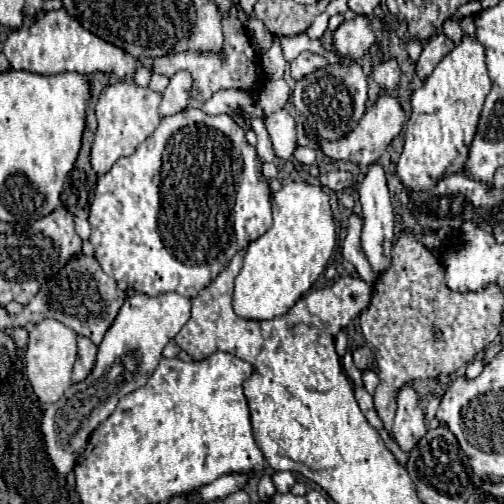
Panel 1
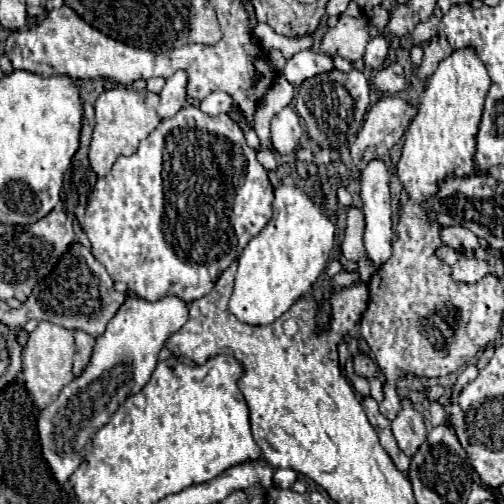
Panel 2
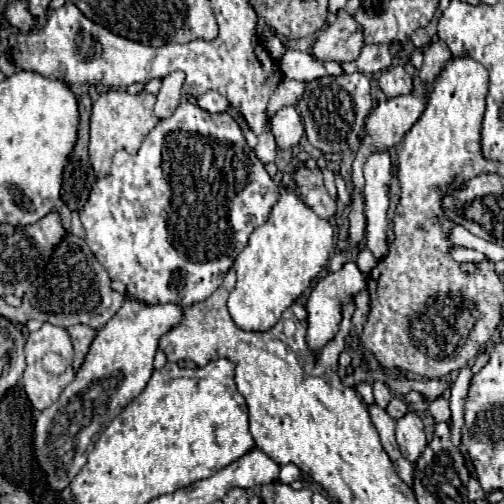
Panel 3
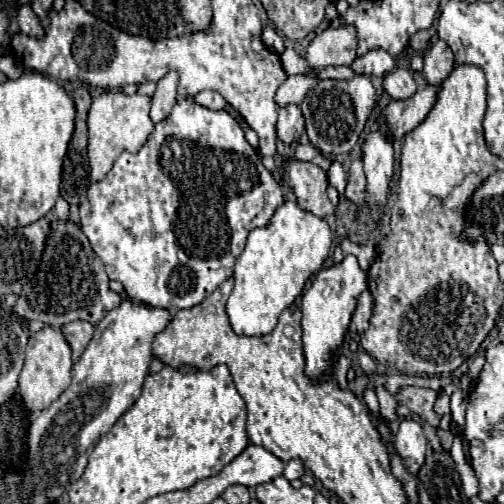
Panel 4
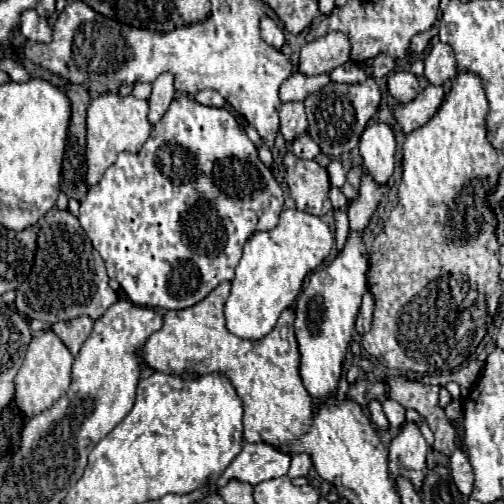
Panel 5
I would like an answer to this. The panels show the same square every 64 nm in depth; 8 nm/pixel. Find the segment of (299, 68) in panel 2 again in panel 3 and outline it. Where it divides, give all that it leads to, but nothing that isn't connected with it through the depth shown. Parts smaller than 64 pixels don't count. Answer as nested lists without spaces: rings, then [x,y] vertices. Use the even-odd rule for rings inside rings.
[[[286,50],[286,54],[280,60],[280,70],[284,78],[298,80],[298,82],[310,82],[322,76],[344,74],[340,64],[316,60],[312,54],[300,52],[300,50]]]

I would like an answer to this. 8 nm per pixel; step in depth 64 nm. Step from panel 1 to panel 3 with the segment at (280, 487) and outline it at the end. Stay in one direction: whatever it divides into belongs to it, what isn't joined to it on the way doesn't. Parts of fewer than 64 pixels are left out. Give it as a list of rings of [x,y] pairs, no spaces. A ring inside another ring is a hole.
[[[286,464],[280,468],[280,474],[278,474],[278,480],[284,482],[284,484],[292,484],[294,480],[300,478],[300,470],[294,466],[294,464]]]

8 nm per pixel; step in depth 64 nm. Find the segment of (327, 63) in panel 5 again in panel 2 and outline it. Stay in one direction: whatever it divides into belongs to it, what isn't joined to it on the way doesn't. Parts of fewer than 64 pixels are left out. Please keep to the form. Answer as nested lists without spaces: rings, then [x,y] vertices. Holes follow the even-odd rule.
[[[340,16],[338,24],[330,28],[322,38],[322,52],[328,56],[342,56],[350,62],[356,62],[364,56],[364,50],[370,42],[370,30],[368,30],[368,18],[358,16]]]

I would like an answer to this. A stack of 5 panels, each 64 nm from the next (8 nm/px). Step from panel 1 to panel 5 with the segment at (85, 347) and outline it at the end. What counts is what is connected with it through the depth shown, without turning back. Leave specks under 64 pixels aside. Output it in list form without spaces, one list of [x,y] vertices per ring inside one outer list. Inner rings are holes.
[[[82,316],[82,318],[68,320],[68,322],[58,322],[52,326],[52,330],[68,346],[72,356],[76,356],[84,344],[84,340],[92,334],[92,326],[94,326],[94,320],[90,320],[88,316]]]

